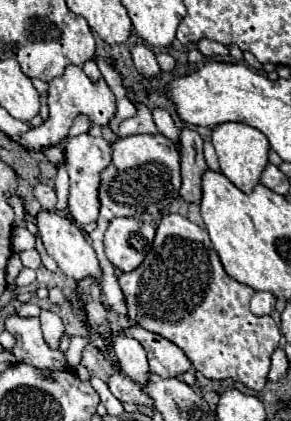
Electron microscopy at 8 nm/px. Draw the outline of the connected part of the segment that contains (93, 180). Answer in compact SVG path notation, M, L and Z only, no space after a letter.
M80 134L76 138L68 138L66 144L66 168L70 174L70 196L68 196L68 210L78 226L94 222L100 214L100 174L104 168L112 164L112 144L106 142L102 136L94 138L90 134Z

